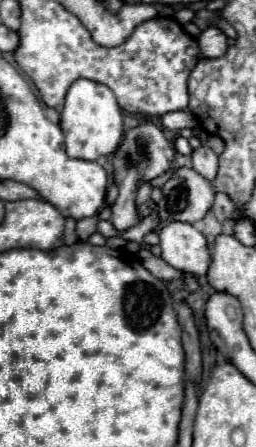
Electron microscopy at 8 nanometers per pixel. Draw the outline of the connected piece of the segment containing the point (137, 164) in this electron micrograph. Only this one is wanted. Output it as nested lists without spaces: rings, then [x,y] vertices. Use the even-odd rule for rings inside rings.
[[[140,124],[132,130],[128,130],[122,138],[122,144],[118,146],[118,150],[112,156],[112,164],[114,164],[114,180],[120,188],[120,194],[114,202],[114,206],[110,208],[110,218],[108,222],[118,230],[118,232],[126,232],[128,228],[136,226],[138,222],[142,222],[138,208],[134,204],[136,198],[136,190],[138,184],[144,180],[154,180],[156,176],[164,174],[170,166],[172,166],[172,158],[174,158],[174,146],[164,138],[162,130],[154,124]]]

